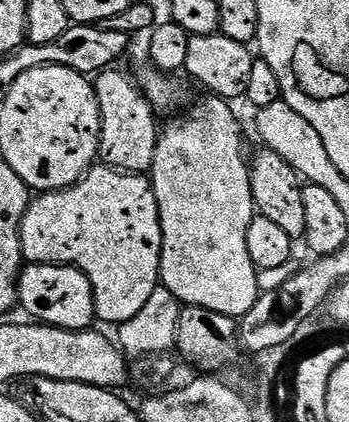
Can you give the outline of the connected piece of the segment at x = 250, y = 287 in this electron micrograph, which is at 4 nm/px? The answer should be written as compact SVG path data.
M204 97L205 99L201 99L197 104L194 105L193 108L190 109L186 115L178 114L176 117L178 119L173 119L169 124L164 124L163 130L160 132L159 138L157 140L157 148L155 149L155 161L153 162L153 170L151 172L151 182L153 184L153 192L155 193L155 201L159 205L159 217L161 218L161 232L163 233L163 249L161 250L161 283L168 289L169 292L181 304L187 307L202 307L203 309L211 309L211 313L223 313L227 317L231 317L232 319L240 320L247 313L247 309L251 309L251 305L255 305L255 301L257 300L257 296L261 294L259 289L259 285L256 284L256 277L258 269L256 265L251 261L251 253L247 253L247 229L251 229L251 221L253 220L253 216L255 214L255 208L253 205L253 194L251 193L251 181L249 180L249 163L247 162L247 155L245 159L245 155L241 152L241 127L237 124L237 119L233 116L233 111L228 102L224 99L219 99L216 97Z

